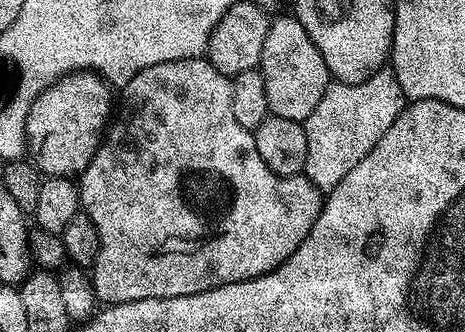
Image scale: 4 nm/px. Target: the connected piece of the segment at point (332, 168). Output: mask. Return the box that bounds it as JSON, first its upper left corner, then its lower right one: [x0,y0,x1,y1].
[303,71,407,191]

